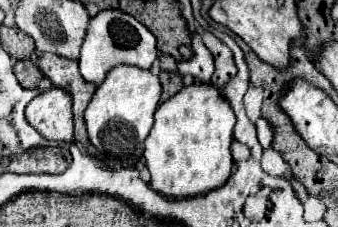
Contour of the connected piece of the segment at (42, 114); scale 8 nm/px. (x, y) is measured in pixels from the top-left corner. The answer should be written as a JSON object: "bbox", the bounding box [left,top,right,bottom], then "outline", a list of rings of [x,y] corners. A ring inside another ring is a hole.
{"bbox":[26,87,74,141],"outline":[[[60,87],[36,95],[26,107],[26,119],[46,139],[74,141],[72,97]]]}

